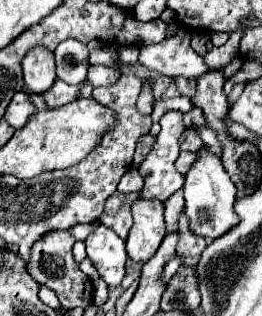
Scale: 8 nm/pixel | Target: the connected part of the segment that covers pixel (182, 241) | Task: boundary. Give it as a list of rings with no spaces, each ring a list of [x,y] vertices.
[[[180,215],[178,219],[178,249],[174,251],[174,257],[182,259],[182,265],[186,267],[196,267],[198,265],[198,257],[202,255],[202,249],[206,249],[206,241],[194,233],[190,233],[188,229],[188,217]]]

